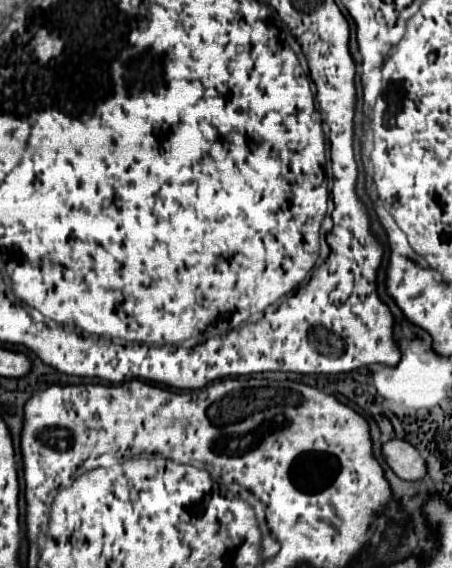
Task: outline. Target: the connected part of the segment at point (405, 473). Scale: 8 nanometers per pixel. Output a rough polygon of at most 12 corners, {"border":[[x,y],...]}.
{"border":[[392,438],[382,456],[402,480],[426,476],[426,462],[416,448]]}

